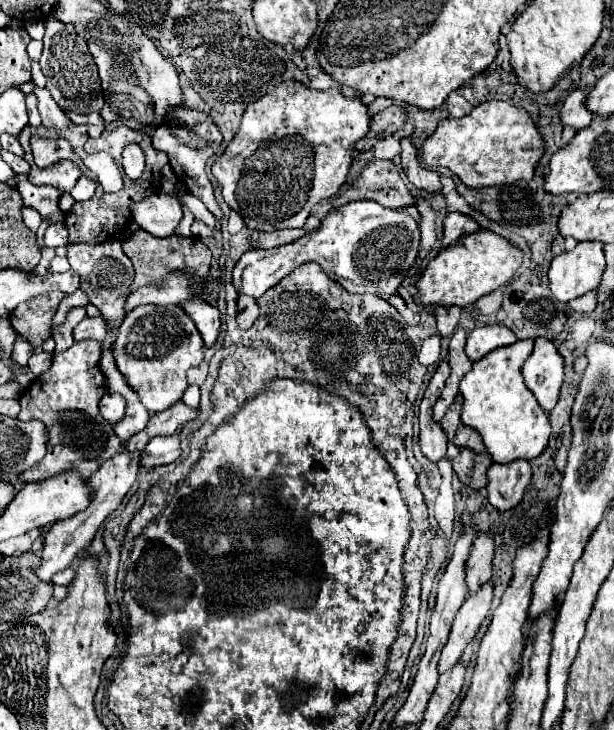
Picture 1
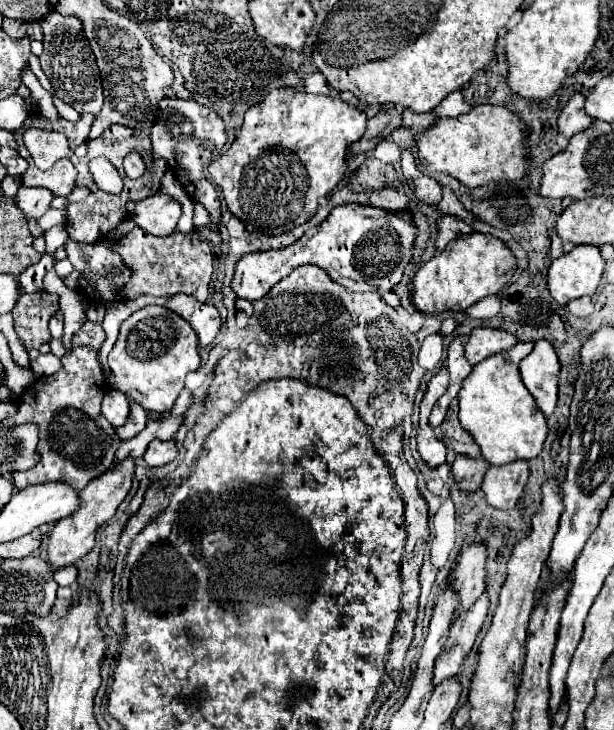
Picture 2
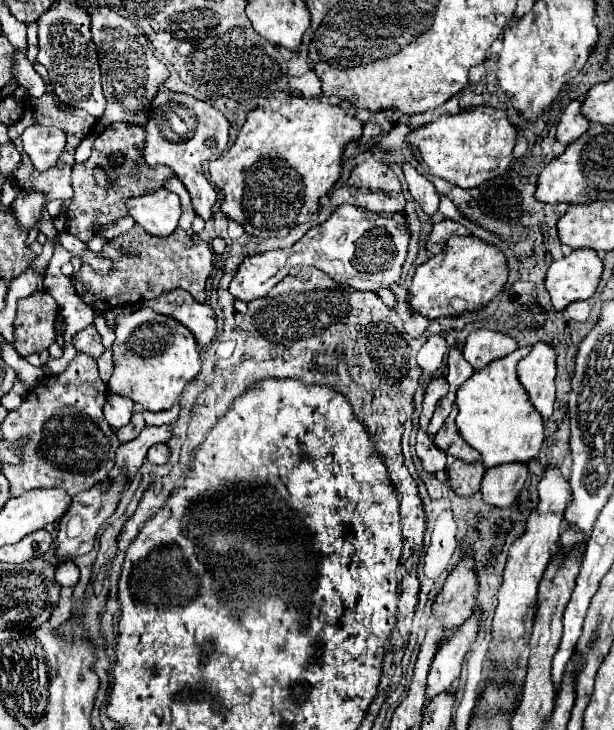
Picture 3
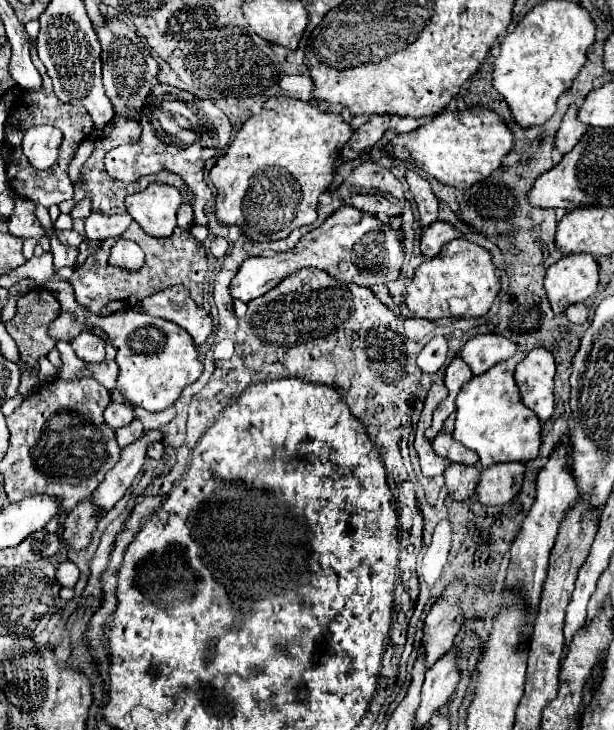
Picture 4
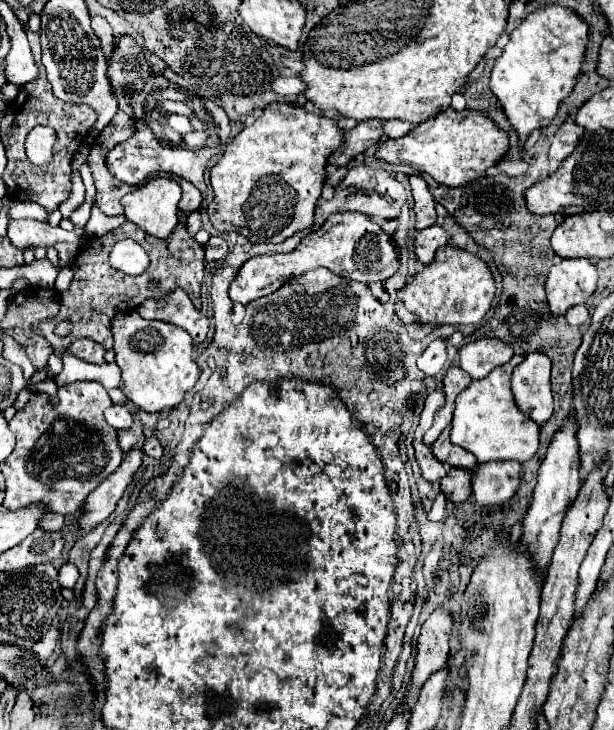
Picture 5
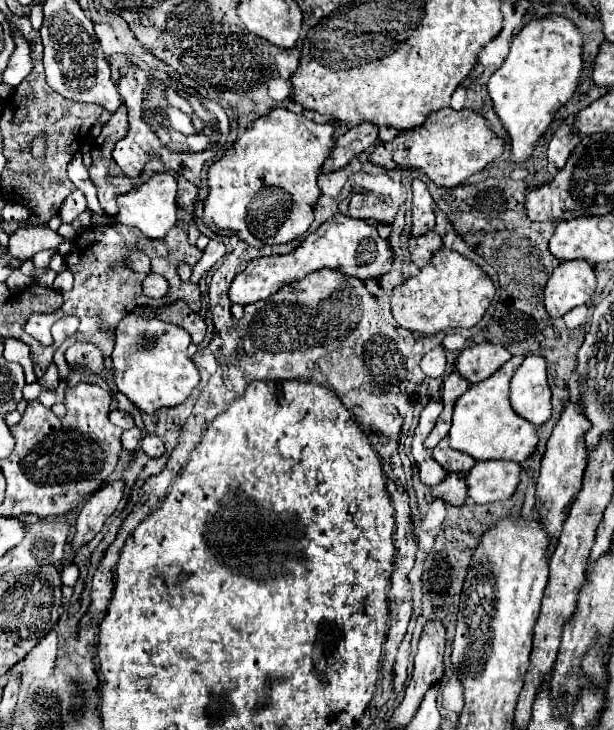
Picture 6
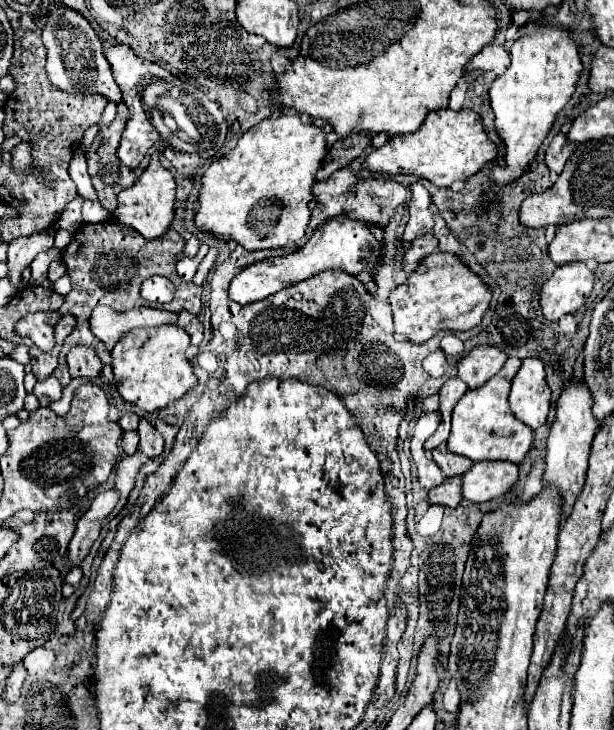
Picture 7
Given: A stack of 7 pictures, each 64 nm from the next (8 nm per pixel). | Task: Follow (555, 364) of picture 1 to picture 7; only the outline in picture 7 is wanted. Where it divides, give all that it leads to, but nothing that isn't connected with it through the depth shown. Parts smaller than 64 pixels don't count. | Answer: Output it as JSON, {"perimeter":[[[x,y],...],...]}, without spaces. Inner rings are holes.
{"perimeter":[[[536,358],[522,362],[512,380],[510,410],[530,428],[540,428],[550,412],[550,388],[544,378],[544,364]]]}

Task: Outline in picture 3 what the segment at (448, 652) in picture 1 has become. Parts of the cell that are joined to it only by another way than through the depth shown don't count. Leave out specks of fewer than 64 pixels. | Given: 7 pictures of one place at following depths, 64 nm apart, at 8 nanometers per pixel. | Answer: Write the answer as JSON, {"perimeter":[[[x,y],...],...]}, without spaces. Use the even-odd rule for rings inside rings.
{"perimeter":[[[474,610],[474,614],[462,626],[458,626],[450,638],[446,638],[442,642],[438,654],[434,656],[430,674],[428,674],[428,688],[426,688],[428,700],[432,696],[436,696],[438,692],[450,690],[456,684],[464,656],[476,642],[480,616],[482,616],[482,612]]]}

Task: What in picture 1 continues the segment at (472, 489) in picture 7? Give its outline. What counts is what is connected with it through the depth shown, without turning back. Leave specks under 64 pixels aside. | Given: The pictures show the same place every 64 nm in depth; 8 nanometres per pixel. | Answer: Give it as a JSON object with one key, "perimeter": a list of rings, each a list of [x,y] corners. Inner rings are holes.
{"perimeter":[[[528,460],[508,464],[492,464],[488,468],[488,500],[498,510],[510,510],[522,502],[524,490],[530,484],[532,468]]]}

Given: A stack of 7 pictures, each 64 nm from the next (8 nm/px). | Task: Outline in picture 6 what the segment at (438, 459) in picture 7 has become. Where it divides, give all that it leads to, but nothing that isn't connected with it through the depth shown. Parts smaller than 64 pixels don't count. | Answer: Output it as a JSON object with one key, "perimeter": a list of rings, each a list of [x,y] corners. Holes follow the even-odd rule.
{"perimeter":[[[448,436],[440,440],[440,444],[432,450],[432,454],[434,454],[436,462],[442,464],[448,472],[468,472],[476,464],[476,460],[472,460],[472,456],[450,448]]]}

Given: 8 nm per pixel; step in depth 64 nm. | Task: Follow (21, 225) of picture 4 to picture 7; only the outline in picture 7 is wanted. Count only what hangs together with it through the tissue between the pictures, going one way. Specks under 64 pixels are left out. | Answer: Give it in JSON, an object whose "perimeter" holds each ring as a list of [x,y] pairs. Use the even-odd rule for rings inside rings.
{"perimeter":[[[42,230],[32,236],[22,236],[10,242],[8,246],[8,268],[10,268],[10,284],[18,290],[22,286],[22,270],[30,266],[36,254],[46,252],[54,246],[54,232]]]}

